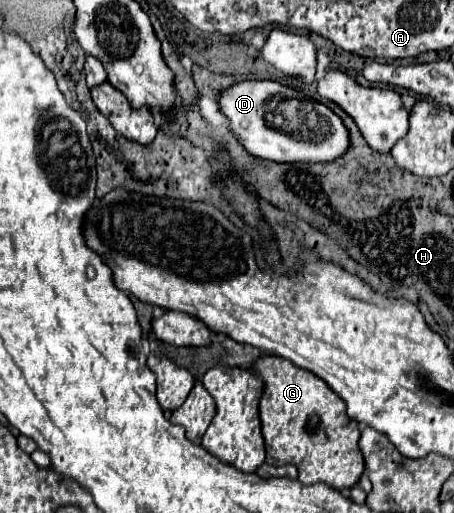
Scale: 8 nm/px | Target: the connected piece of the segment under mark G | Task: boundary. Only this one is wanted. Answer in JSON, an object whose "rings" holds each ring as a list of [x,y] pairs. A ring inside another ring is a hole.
{"rings":[[[259,358],[255,372],[265,382],[265,398],[261,398],[259,406],[267,448],[265,462],[271,466],[297,466],[303,484],[325,482],[337,490],[353,488],[365,470],[365,462],[357,446],[359,424],[345,414],[345,402],[319,376],[283,358]]]}

